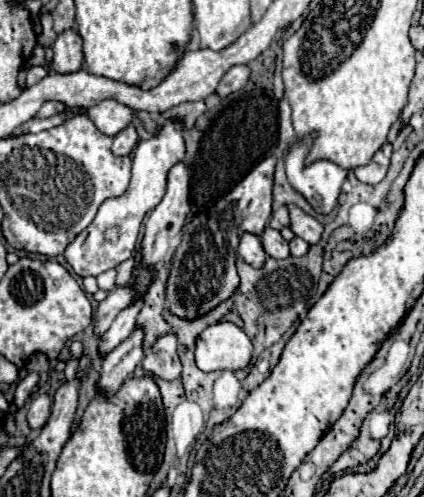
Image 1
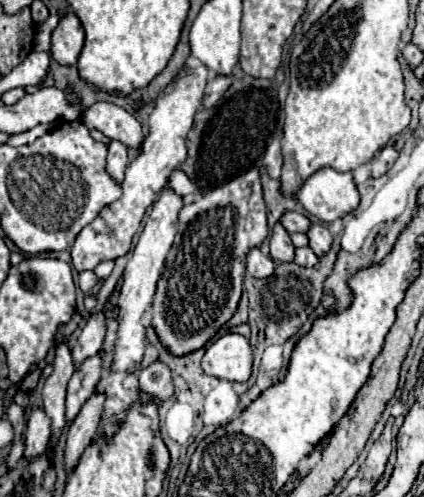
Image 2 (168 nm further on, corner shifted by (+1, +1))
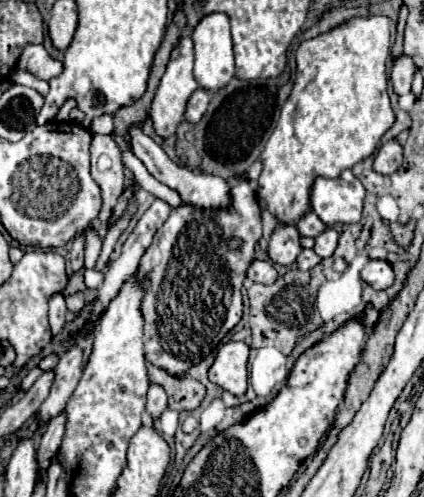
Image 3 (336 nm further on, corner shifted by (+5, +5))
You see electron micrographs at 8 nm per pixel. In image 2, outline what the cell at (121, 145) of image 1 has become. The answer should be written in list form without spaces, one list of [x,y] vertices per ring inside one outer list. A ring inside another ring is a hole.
[[[114,140],[110,146],[108,146],[108,156],[106,156],[106,172],[108,176],[122,184],[124,180],[124,170],[128,166],[128,148],[122,146],[122,142]]]

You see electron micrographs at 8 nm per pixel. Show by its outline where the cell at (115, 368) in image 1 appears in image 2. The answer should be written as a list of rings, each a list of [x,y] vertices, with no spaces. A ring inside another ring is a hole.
[[[92,394],[90,402],[86,402],[78,418],[70,424],[70,430],[66,436],[66,450],[64,450],[64,466],[68,474],[76,468],[82,452],[86,450],[86,446],[92,442],[96,434],[98,418],[102,412],[102,402],[104,402],[102,394]]]

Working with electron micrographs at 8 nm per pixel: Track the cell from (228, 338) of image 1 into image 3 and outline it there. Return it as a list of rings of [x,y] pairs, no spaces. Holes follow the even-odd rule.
[[[230,340],[226,344],[220,344],[214,364],[208,370],[208,378],[220,388],[236,396],[242,396],[246,392],[248,378],[246,362],[248,362],[248,346],[244,342]]]

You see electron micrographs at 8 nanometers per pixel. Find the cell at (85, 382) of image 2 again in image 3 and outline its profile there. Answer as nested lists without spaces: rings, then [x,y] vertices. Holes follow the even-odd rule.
[[[60,412],[58,416],[54,416],[40,440],[40,448],[38,448],[38,470],[48,468],[50,460],[54,456],[54,452],[58,450],[58,446],[62,444],[66,432],[66,412]]]

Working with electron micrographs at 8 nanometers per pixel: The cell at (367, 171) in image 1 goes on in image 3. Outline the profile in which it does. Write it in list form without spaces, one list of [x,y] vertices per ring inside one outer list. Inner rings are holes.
[[[390,140],[380,146],[374,154],[374,170],[378,174],[392,174],[402,164],[402,146],[396,140]]]

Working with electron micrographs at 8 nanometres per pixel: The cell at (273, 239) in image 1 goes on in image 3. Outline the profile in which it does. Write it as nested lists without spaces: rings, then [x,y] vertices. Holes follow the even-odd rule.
[[[278,224],[274,234],[270,236],[270,244],[268,244],[268,256],[272,258],[272,262],[292,264],[296,260],[298,252],[302,250],[298,238],[300,238],[300,234],[294,226]]]

